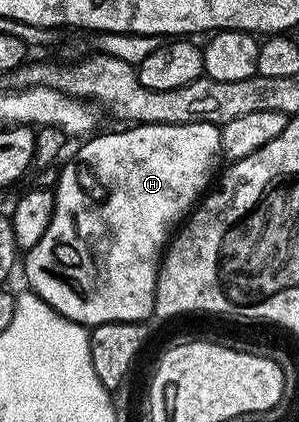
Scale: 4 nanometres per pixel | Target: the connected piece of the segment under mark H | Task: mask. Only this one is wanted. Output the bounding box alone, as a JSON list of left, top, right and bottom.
[22,122,221,328]

